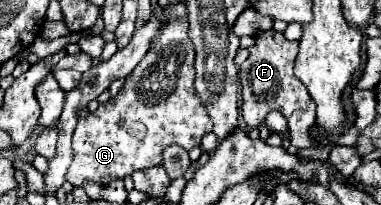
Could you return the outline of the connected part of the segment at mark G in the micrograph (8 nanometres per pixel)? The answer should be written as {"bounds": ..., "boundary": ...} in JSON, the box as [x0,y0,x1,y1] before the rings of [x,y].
{"bounds":[66,19,212,187],"boundary":[[[170,19],[164,25],[162,33],[152,41],[146,57],[126,77],[120,93],[106,105],[100,105],[98,113],[90,113],[88,109],[80,111],[78,125],[72,137],[74,159],[66,173],[66,179],[74,187],[80,187],[84,179],[90,179],[94,183],[110,183],[112,179],[124,179],[138,169],[160,165],[164,147],[176,143],[188,151],[192,147],[200,147],[202,137],[212,131],[212,121],[194,91],[194,45],[188,39],[186,31],[188,19]]]}

